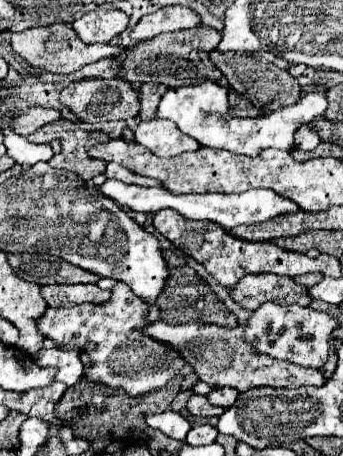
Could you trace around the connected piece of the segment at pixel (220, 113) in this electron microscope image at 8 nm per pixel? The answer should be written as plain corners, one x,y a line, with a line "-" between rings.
204,80
202,84
194,84
194,86
170,88
160,98
156,118
172,120
180,132
192,136
202,146
226,148
232,154
258,156
258,152
266,148
292,150
294,132
302,124
308,124
316,116
322,116
324,110
326,110
326,102
320,96
302,96
294,106
280,108
278,112
272,112
262,118
228,118
228,88
220,86
214,80

